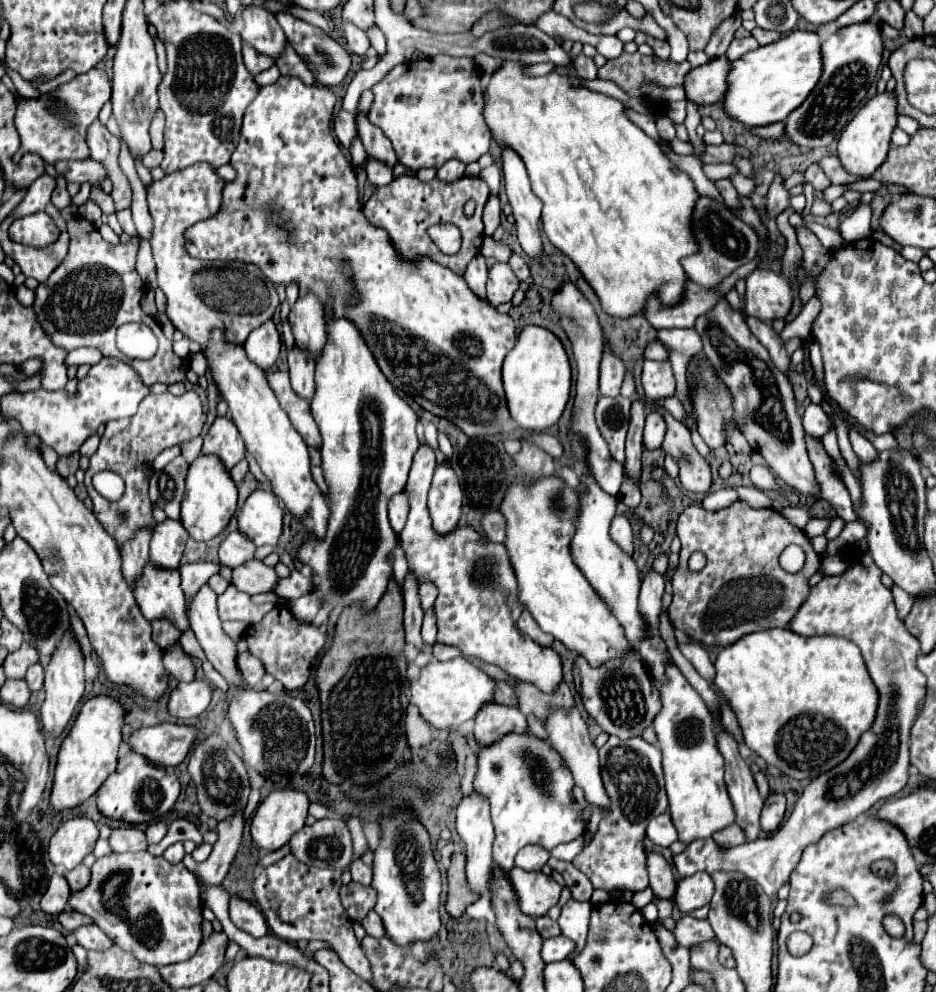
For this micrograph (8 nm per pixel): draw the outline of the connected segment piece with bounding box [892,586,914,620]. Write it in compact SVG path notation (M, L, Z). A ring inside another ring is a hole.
M894 586L894 588L892 588L892 594L894 594L894 600L896 600L898 616L900 616L900 620L904 620L904 618L908 616L908 612L910 612L912 604L914 604L914 598L912 598L912 596L908 596L908 594L904 594L898 586Z

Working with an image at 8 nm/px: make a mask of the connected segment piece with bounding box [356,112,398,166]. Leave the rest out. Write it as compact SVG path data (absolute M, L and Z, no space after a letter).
M358 112L356 124L358 124L360 140L362 140L368 156L374 156L374 158L386 162L388 166L394 166L398 160L392 150L392 144L388 142L388 138L384 138L384 132L378 126L372 126L372 122L368 122L368 112Z

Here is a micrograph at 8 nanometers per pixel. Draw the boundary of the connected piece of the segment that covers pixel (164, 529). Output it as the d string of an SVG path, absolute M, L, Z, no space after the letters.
M166 518L164 522L156 524L150 542L150 562L168 570L178 568L188 538L190 538L188 532L178 520Z

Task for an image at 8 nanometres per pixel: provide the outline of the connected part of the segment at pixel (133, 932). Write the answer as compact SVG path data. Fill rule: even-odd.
M148 852L138 854L108 854L92 866L90 884L74 892L68 902L76 912L90 916L96 926L100 926L122 950L132 952L140 962L152 966L166 966L174 962L182 962L194 956L202 942L202 900L196 876L180 862L170 864L164 856L154 858Z

